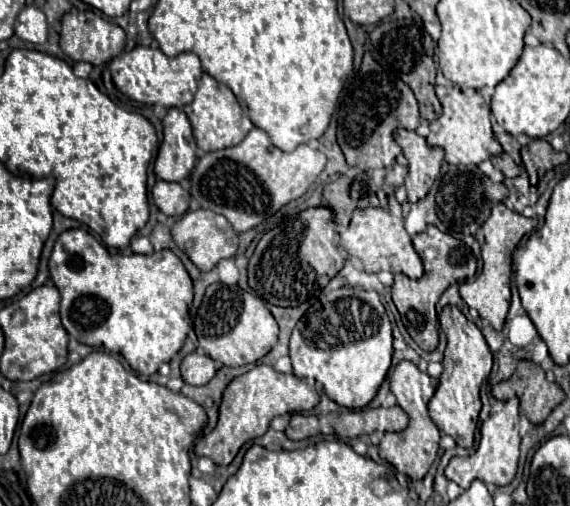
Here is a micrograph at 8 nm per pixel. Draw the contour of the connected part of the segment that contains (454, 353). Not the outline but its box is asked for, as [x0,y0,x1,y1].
[429,306,493,448]

